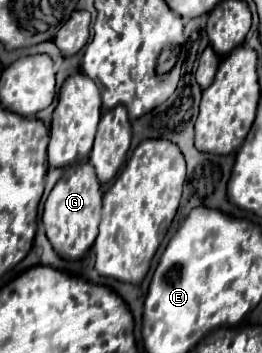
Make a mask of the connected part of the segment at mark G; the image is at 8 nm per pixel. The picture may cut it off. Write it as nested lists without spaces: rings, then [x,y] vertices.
[[[90,163],[68,165],[60,181],[54,185],[50,197],[46,199],[42,215],[46,237],[62,259],[80,259],[92,247],[98,235],[100,207],[102,207],[102,189],[92,165]]]

